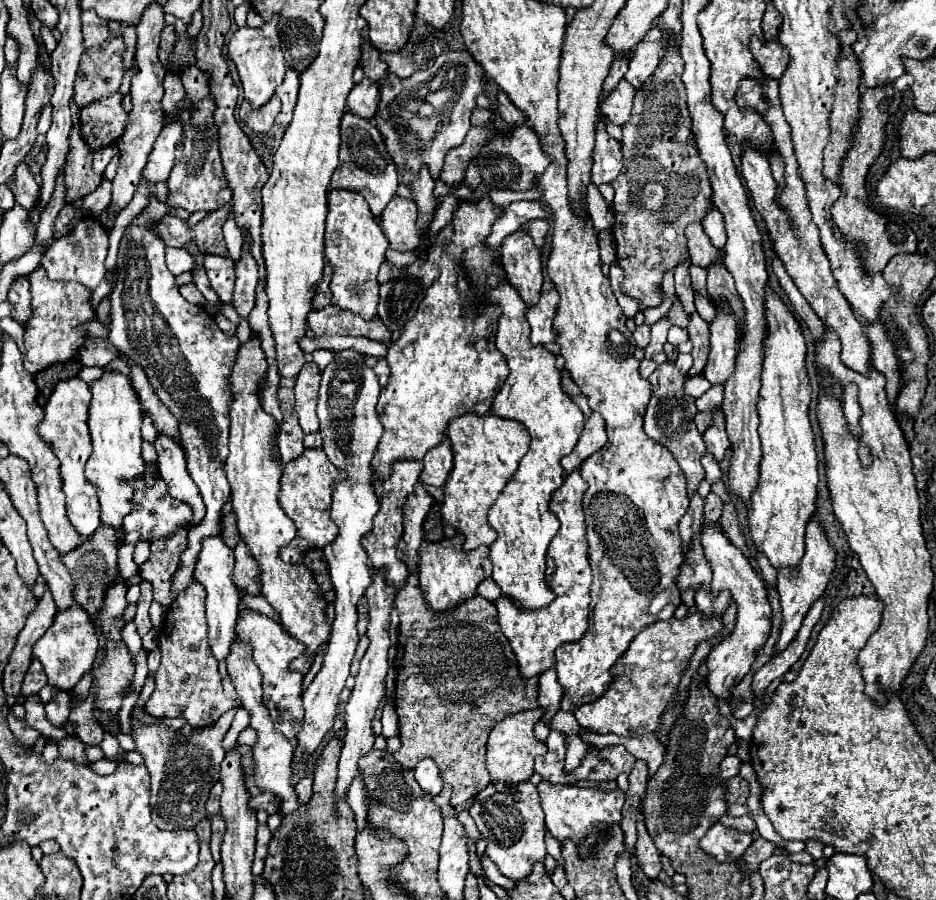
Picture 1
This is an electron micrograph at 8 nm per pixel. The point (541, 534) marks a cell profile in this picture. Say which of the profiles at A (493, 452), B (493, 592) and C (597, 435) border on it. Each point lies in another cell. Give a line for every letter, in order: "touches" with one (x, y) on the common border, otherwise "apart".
A: touches (513, 473)
B: touches (497, 585)
C: touches (573, 447)

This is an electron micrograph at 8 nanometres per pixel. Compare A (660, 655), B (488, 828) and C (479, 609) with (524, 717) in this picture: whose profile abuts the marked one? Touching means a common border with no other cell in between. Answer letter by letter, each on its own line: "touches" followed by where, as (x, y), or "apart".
A: apart
B: touches (503, 791)
C: touches (488, 736)

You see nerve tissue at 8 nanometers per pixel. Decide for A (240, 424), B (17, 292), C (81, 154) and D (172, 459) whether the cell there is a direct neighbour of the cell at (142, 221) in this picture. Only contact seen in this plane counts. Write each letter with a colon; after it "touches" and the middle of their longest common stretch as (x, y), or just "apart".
A: touches (228, 421)
B: apart
C: apart
D: touches (193, 482)

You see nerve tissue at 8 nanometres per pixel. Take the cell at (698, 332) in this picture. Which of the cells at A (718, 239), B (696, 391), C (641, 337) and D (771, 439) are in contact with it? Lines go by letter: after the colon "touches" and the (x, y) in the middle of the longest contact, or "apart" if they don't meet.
A: apart
B: touches (694, 375)
C: apart
D: apart

